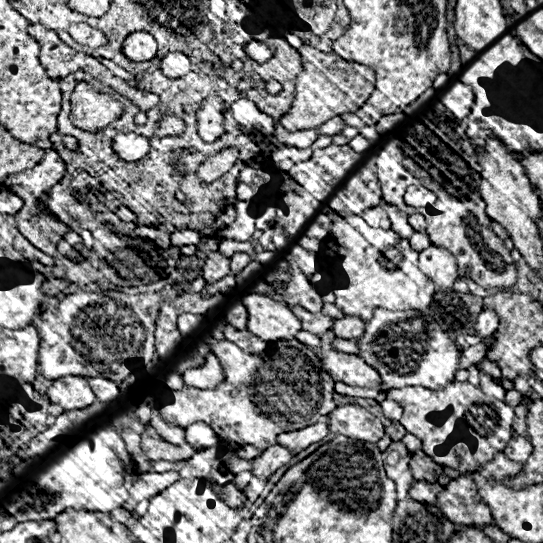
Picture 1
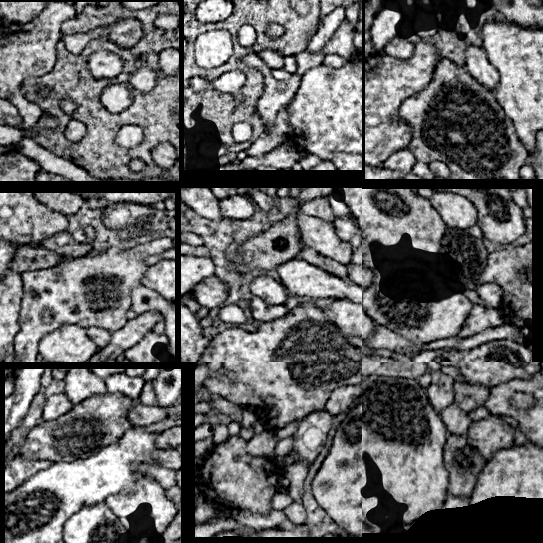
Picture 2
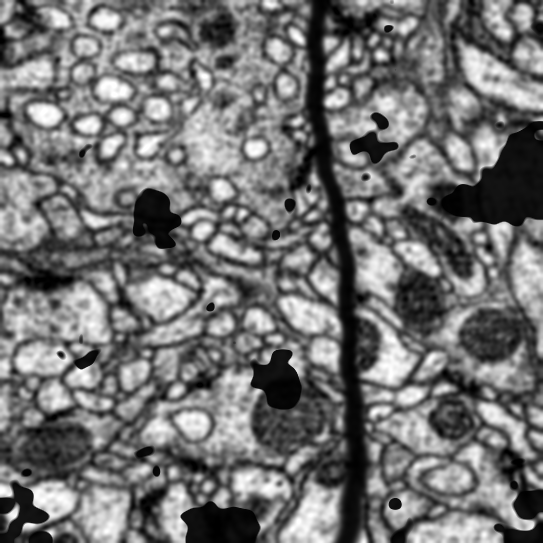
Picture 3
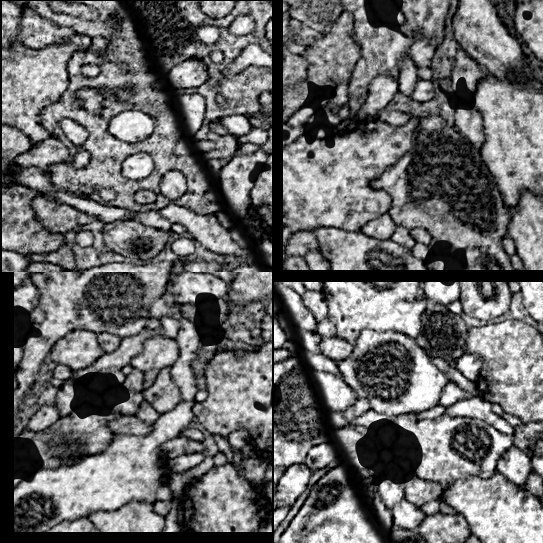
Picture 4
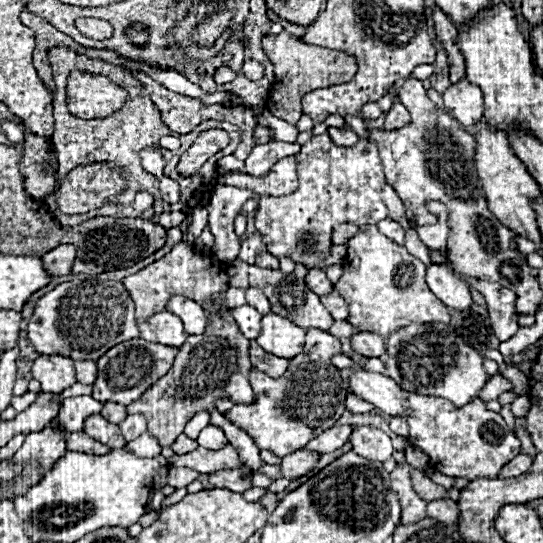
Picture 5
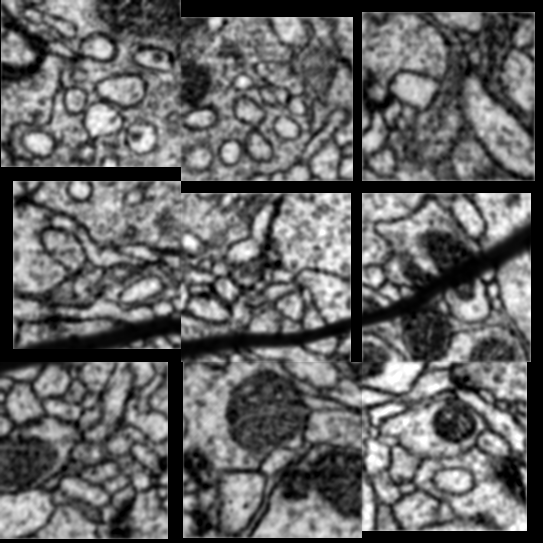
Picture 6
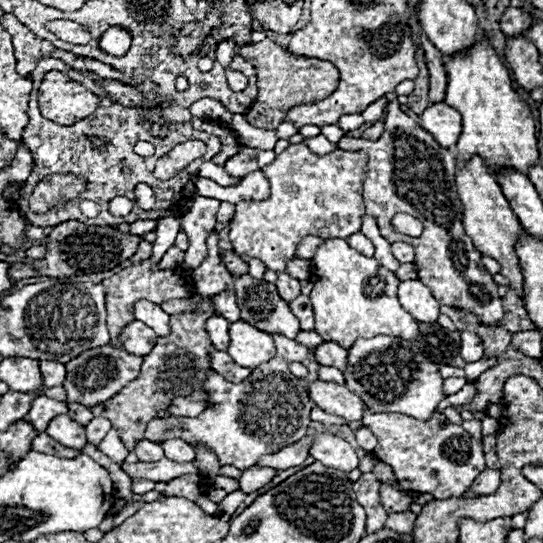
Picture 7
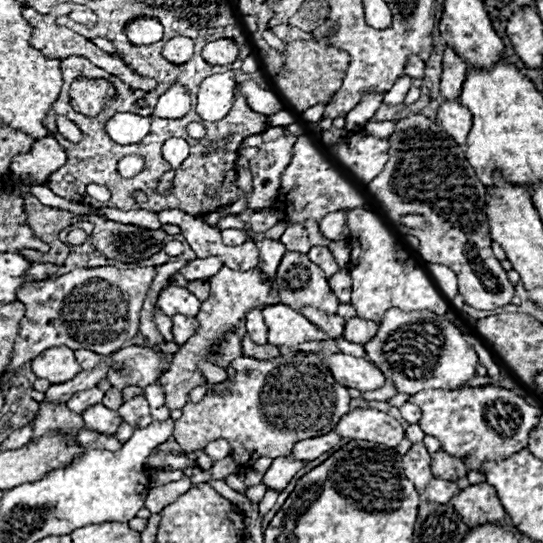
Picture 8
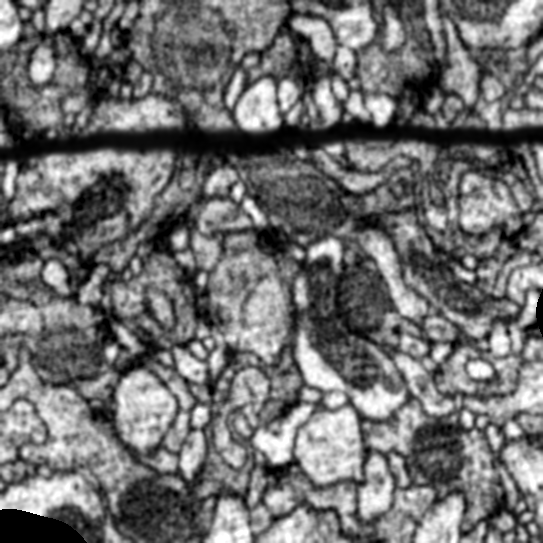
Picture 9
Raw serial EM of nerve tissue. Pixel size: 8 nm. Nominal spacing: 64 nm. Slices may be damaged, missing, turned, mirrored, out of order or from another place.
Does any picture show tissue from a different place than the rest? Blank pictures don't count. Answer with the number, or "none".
9

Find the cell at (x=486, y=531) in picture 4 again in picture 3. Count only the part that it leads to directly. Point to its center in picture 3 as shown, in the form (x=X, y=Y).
(x=501, y=488)

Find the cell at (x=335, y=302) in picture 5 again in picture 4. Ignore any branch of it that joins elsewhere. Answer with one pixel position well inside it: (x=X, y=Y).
(x=315, y=299)

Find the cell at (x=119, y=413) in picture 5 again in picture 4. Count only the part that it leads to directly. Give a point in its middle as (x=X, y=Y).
(x=134, y=380)

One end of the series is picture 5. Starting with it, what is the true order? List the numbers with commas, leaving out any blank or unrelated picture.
5, 7, 1, 8, 4, 2, 6, 3

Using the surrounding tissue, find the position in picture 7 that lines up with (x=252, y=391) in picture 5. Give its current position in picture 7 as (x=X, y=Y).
(x=219, y=401)

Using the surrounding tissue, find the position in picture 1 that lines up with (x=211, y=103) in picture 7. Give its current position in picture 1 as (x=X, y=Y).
(x=244, y=106)

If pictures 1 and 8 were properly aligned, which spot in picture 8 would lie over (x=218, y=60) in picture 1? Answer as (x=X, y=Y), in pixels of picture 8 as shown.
(x=226, y=41)

